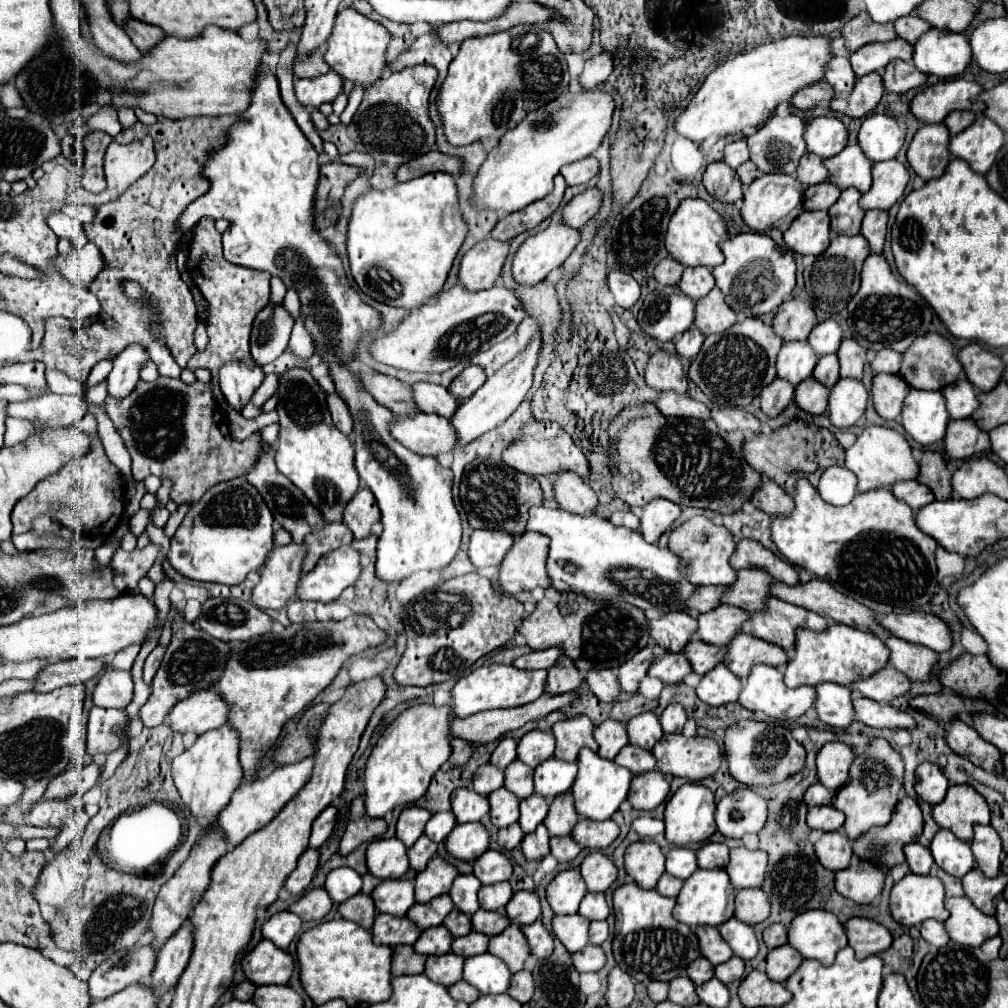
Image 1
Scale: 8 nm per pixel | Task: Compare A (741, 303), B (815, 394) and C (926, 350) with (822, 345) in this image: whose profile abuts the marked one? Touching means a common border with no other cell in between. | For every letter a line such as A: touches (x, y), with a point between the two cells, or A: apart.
A: apart
B: apart
C: apart

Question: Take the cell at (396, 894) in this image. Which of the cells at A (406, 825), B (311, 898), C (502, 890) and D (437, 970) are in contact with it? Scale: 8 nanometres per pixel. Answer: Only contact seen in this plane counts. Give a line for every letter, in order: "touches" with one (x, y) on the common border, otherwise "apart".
A: apart
B: apart
C: apart
D: apart

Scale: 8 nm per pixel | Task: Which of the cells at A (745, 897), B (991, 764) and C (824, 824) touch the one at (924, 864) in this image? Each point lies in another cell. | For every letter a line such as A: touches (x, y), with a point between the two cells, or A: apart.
A: apart
B: apart
C: apart

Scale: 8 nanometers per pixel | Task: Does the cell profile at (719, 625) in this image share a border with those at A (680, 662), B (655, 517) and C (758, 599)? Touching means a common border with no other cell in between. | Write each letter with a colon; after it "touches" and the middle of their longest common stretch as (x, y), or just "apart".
A: apart
B: apart
C: touches (738, 607)

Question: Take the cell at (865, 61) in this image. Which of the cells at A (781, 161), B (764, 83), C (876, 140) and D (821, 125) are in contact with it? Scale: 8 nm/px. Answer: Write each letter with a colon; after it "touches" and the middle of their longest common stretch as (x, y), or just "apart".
A: apart
B: apart
C: apart
D: apart

